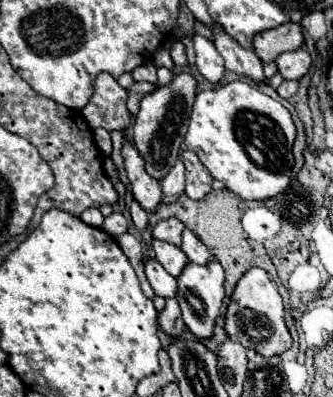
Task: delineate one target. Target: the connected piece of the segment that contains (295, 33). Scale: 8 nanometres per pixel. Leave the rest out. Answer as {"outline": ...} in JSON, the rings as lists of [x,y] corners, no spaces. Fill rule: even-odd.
{"outline":[[[283,23],[253,37],[253,49],[263,63],[271,63],[279,53],[295,51],[301,45],[303,45],[303,33],[299,23]]]}

